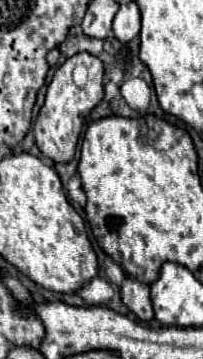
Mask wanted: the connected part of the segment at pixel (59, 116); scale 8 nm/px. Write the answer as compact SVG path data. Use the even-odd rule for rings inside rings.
M76 53L70 59L66 59L58 71L54 73L54 79L48 85L46 91L46 101L36 117L34 123L34 135L36 135L36 145L42 151L44 157L48 157L54 163L68 163L74 159L76 143L80 137L80 131L84 127L84 121L88 113L102 101L104 97L104 67L102 61L90 53ZM76 63L84 63L86 67ZM88 69L88 75L86 71Z

